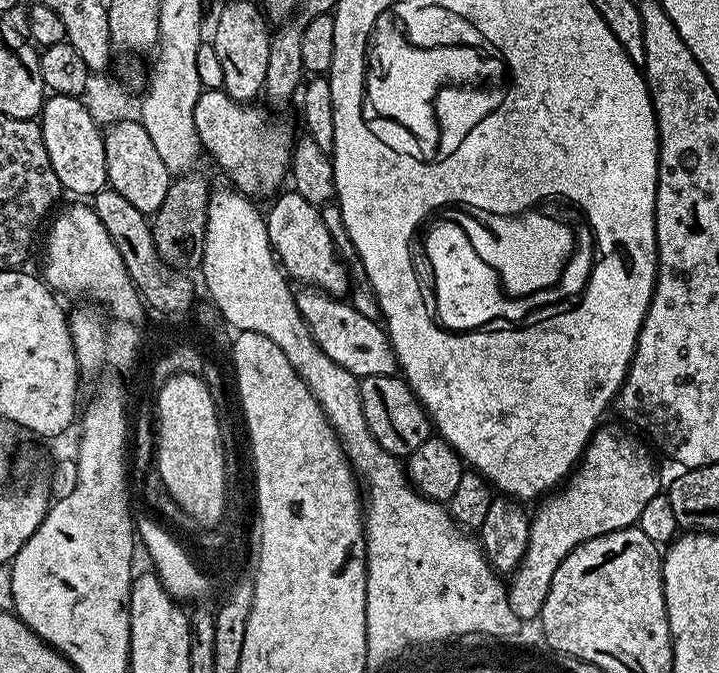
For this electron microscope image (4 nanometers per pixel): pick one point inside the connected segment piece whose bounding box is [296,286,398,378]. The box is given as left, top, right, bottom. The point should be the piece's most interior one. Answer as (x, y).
(359, 344)

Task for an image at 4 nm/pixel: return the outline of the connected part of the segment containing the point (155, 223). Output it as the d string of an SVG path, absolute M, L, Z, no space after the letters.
M180 174L166 190L162 206L151 217L152 237L158 254L177 270L192 270L204 259L204 239L208 225L208 198L210 187L197 174Z

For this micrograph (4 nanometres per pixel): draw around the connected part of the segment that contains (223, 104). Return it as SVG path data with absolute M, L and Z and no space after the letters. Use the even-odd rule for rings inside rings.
M217 94L217 96L201 95L200 103L194 110L194 126L198 130L200 147L216 159L216 164L233 180L235 191L249 197L268 196L272 198L281 191L280 183L287 181L292 167L292 149L296 146L297 133L292 133L292 128L284 120L272 120L267 112L269 109L255 108L252 102L231 100L229 96Z

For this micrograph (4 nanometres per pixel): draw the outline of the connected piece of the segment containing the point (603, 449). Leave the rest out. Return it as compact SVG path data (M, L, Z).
M597 427L588 439L584 455L572 469L571 476L551 494L545 495L535 505L536 513L531 513L526 554L506 584L510 610L518 614L521 622L535 621L539 617L546 594L550 594L554 570L562 566L564 559L579 544L614 530L633 527L646 502L661 491L662 482L660 486L656 464L648 453L649 445L627 427L604 427Z

